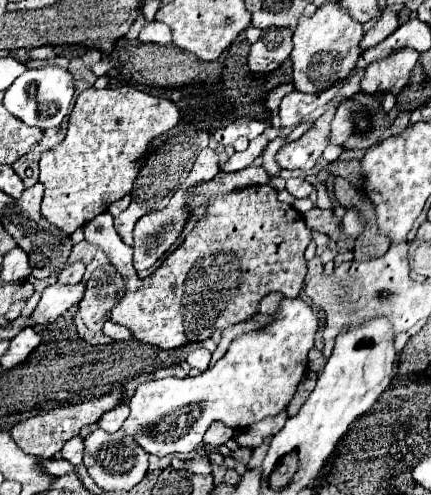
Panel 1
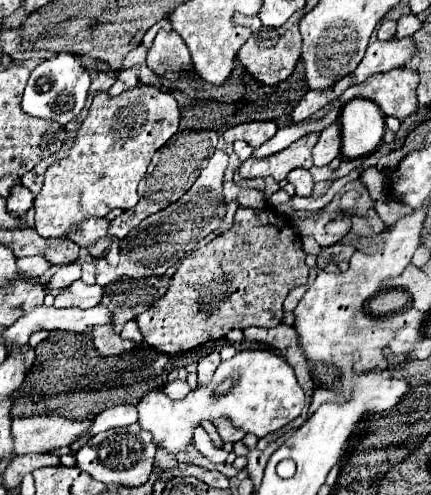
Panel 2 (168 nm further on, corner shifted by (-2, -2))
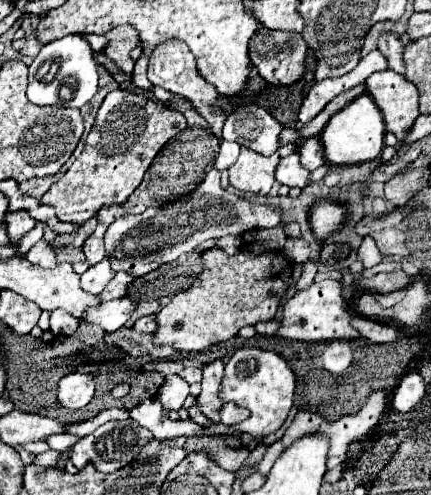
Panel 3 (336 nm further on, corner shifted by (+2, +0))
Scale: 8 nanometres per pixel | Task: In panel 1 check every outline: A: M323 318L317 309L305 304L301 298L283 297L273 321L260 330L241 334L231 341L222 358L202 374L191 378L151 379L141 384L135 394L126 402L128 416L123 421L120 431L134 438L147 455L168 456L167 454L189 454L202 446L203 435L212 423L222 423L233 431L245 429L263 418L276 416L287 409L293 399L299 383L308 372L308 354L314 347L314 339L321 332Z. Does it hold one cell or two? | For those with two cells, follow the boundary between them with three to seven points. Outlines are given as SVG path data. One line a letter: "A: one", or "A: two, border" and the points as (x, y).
A: one

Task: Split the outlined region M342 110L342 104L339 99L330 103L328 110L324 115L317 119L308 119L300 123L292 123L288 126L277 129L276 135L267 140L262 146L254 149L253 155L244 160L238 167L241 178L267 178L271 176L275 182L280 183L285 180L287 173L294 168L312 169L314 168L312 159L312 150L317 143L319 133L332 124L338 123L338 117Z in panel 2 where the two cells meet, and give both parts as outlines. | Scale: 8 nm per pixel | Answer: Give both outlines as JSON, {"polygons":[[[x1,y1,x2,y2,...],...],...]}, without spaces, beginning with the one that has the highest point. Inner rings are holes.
{"polygons":[[[339,99,330,103,328,110,324,115,317,119,308,119,300,123,292,123,288,126,277,129,276,135,267,140,262,146,254,149,253,155,257,157,265,157,277,154,277,152,288,148,296,140,300,140,303,136,312,133,319,134,326,128,330,128,332,124,338,123,338,117,342,110,342,104]],[[319,134,303,136,275,155,257,157,251,155,238,167,241,178,267,178,271,176,275,182,285,180,287,173,294,168,314,168,312,150,317,143]]]}

